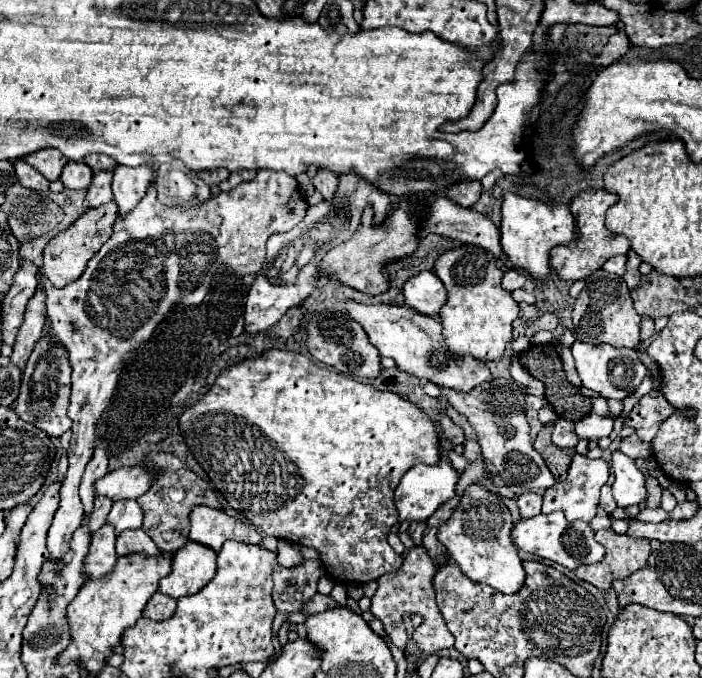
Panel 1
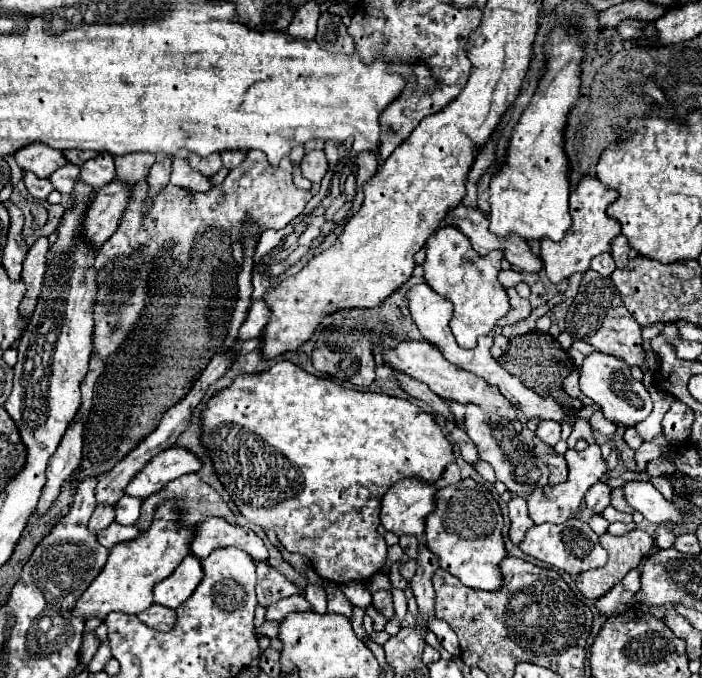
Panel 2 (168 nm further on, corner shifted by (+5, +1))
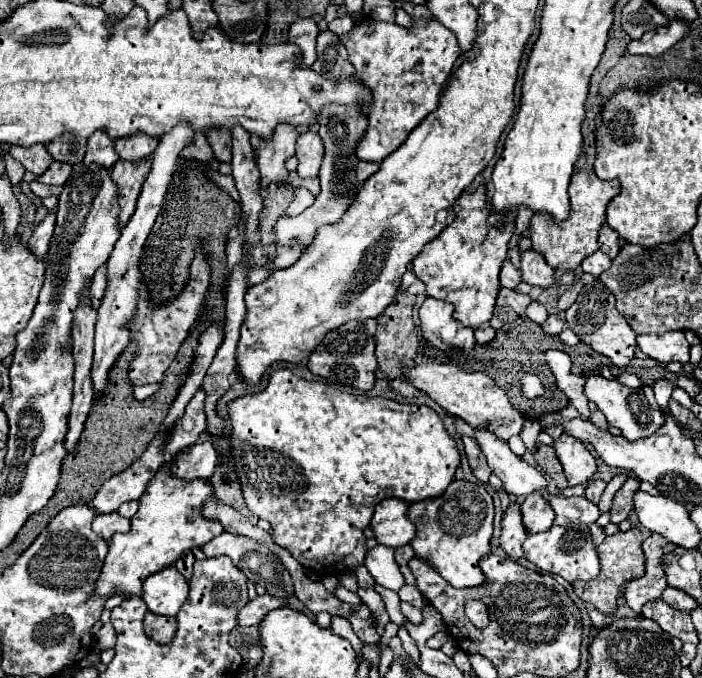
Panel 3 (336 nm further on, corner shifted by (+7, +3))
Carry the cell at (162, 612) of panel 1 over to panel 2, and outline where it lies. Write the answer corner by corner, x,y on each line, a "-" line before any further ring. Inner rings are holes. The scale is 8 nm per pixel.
151,604
147,610
143,610
141,614
137,614
139,620
143,624
147,624
149,628
153,630
159,630
159,632
167,632
175,626
175,620
177,620
177,614
175,610
171,608
165,608
165,606
157,606
157,604

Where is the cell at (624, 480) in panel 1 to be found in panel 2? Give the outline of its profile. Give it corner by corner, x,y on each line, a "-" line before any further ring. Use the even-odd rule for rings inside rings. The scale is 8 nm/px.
629,482
623,486
625,500
631,508
641,512
649,522
661,526
671,524
679,526
683,524
683,512
663,498
659,490
653,488
653,484
641,484
641,482

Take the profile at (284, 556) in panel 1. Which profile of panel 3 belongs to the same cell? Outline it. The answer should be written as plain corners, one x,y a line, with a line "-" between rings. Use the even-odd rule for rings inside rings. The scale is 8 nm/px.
337,614
331,616
331,628
333,628
335,634
347,638
351,642
351,646
355,648
357,656
361,656
361,640
355,636
355,632
353,632
353,628
351,628
351,624
349,624
349,620
345,616
337,616

